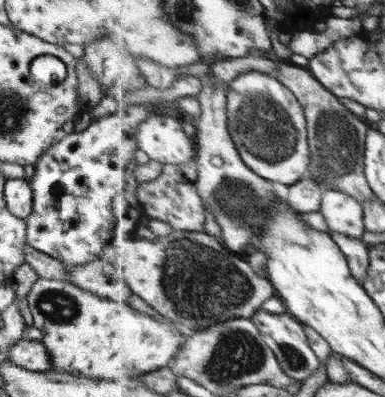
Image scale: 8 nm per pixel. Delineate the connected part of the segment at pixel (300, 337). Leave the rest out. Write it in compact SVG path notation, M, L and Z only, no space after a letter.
M260 309L254 314L253 320L261 329L262 335L269 343L269 346L277 353L279 362L281 362L284 371L289 376L299 381L305 381L307 378L311 378L317 368L321 366L321 360L315 354L315 350L311 348L311 342L307 338L305 324L300 319L297 319L289 312L272 314L267 310Z

